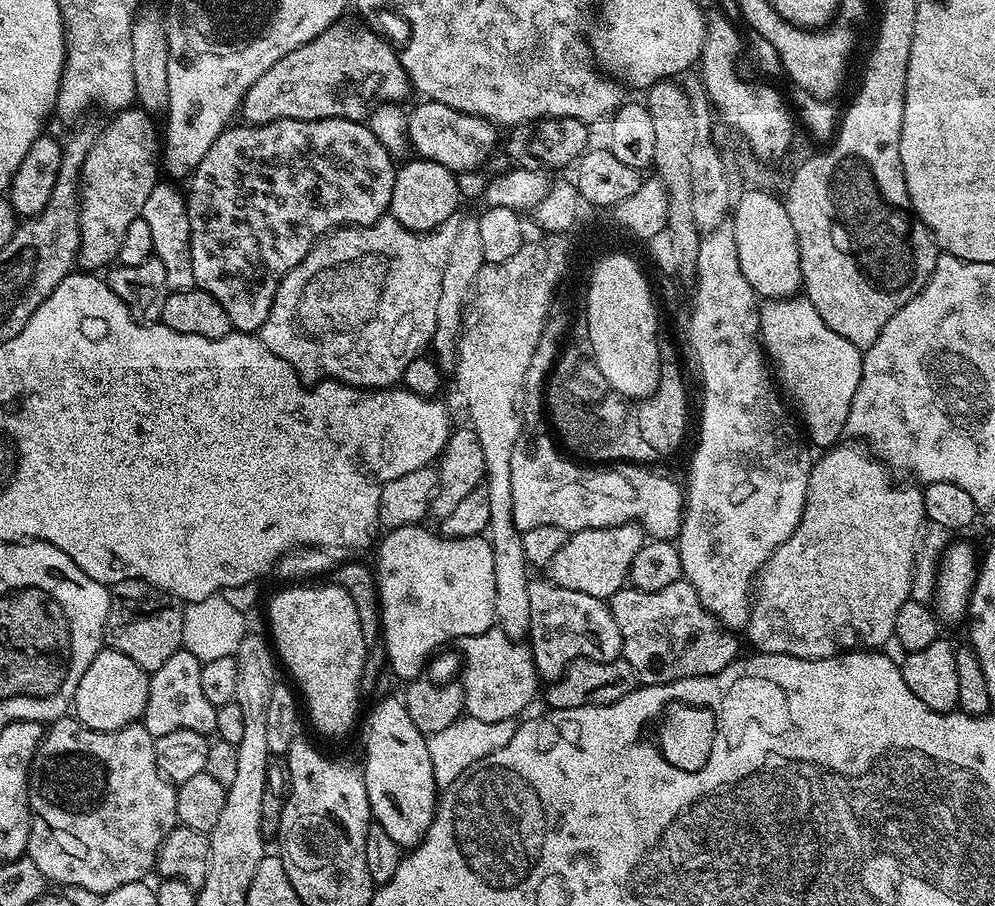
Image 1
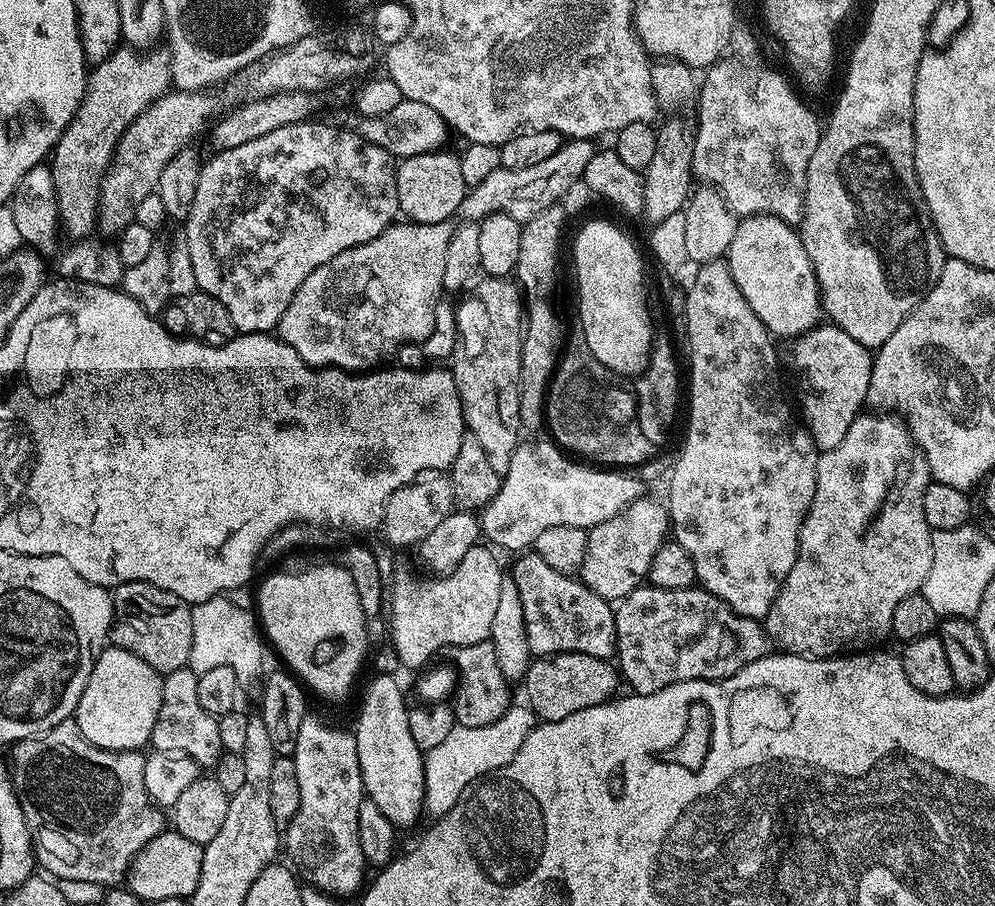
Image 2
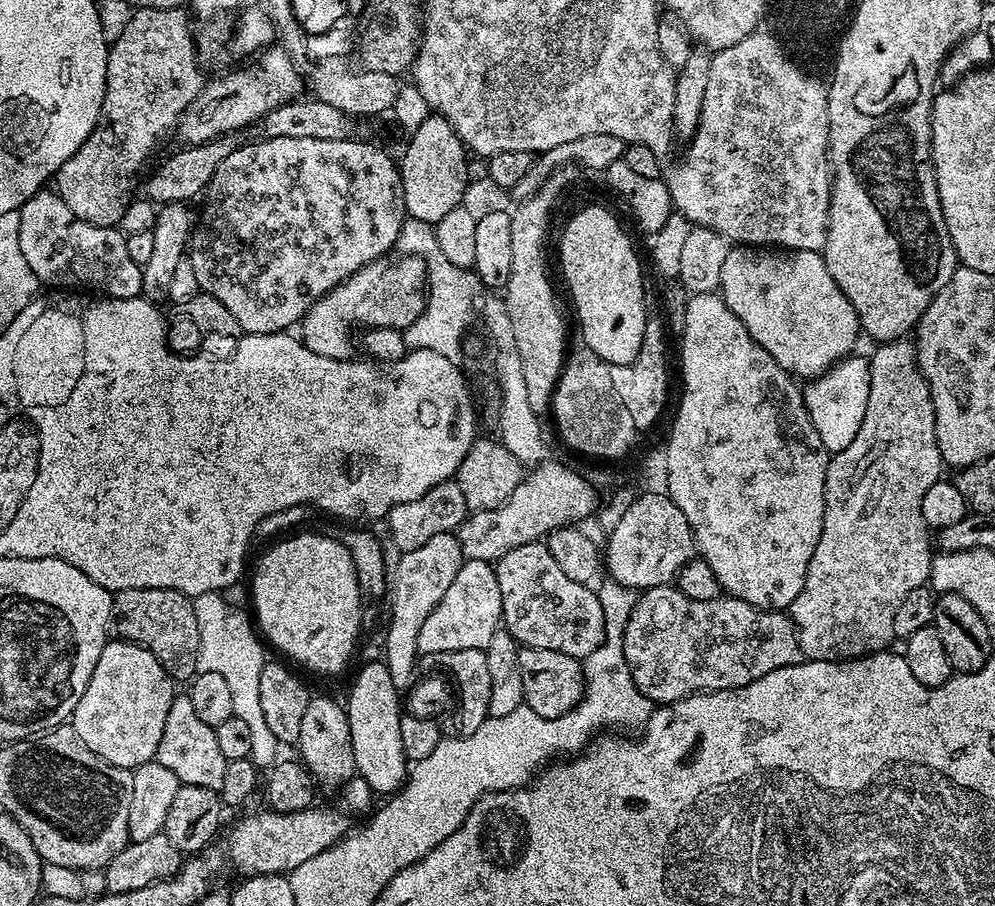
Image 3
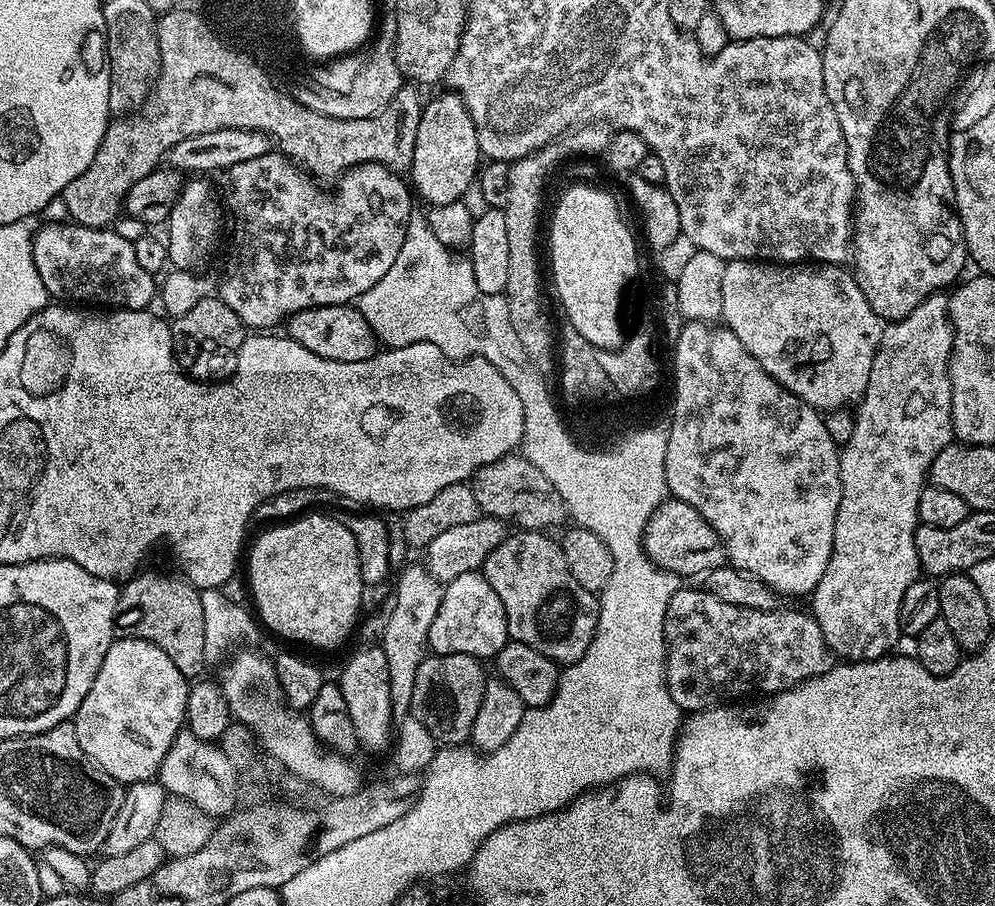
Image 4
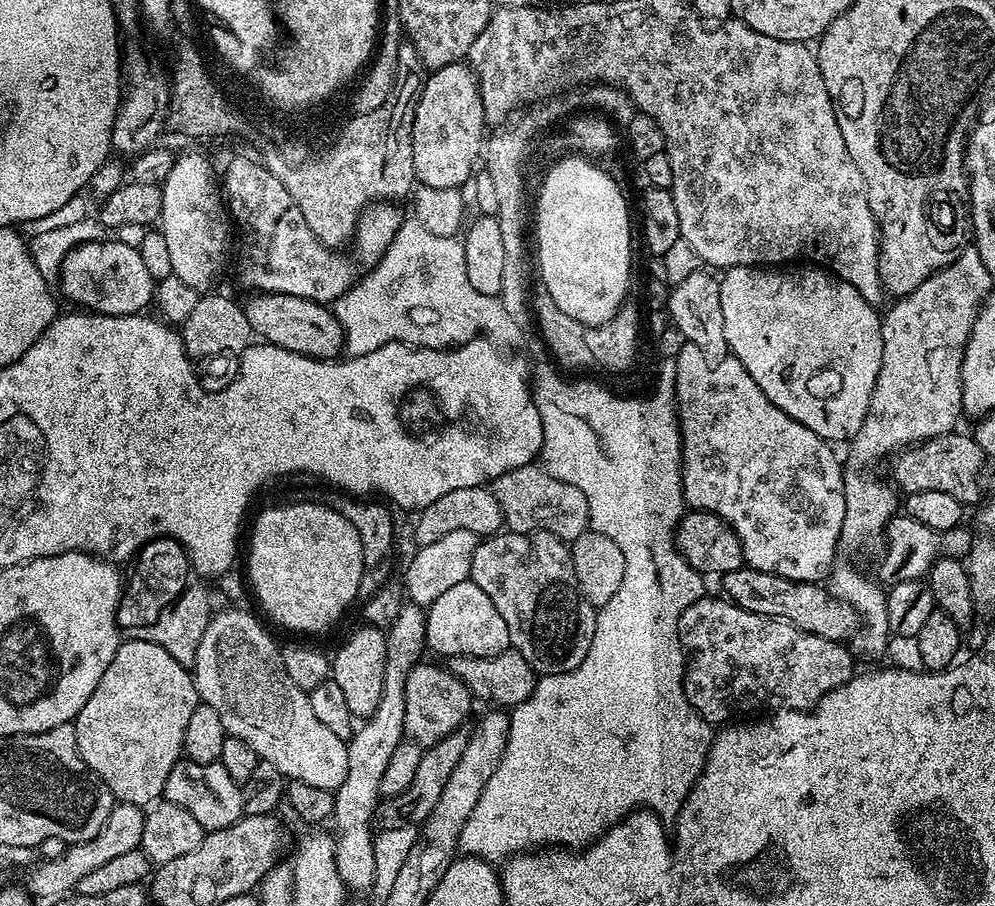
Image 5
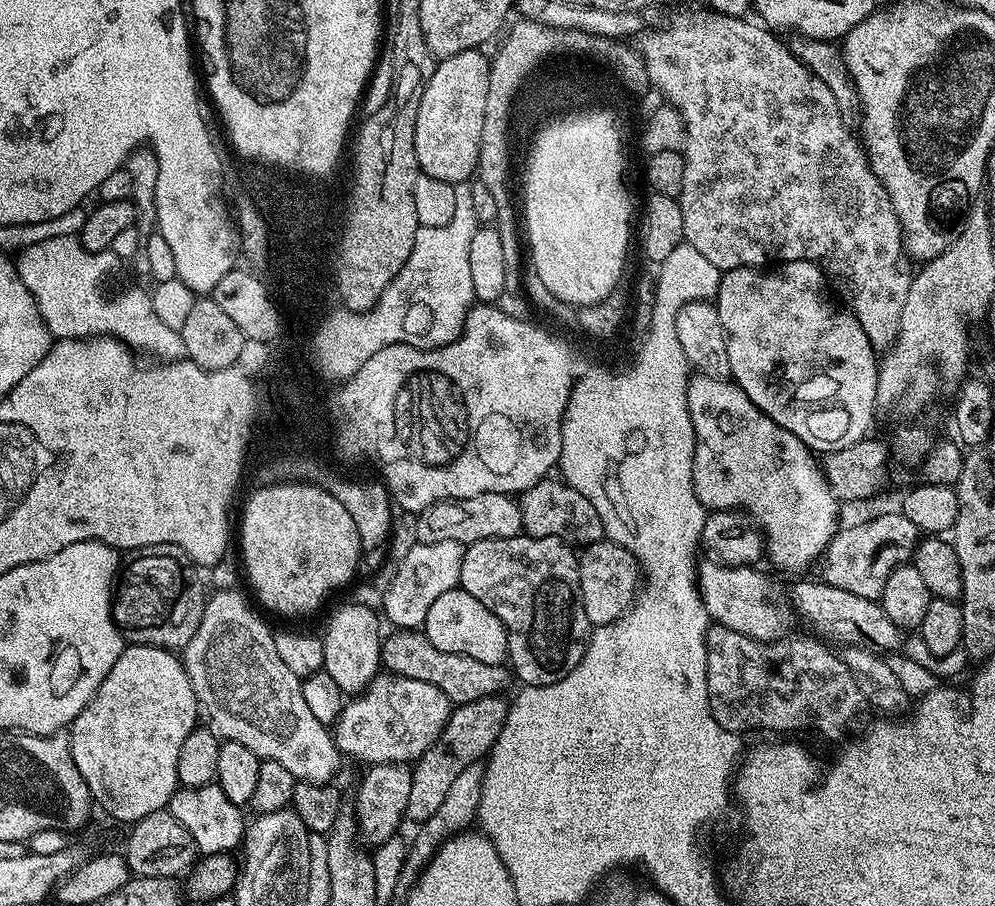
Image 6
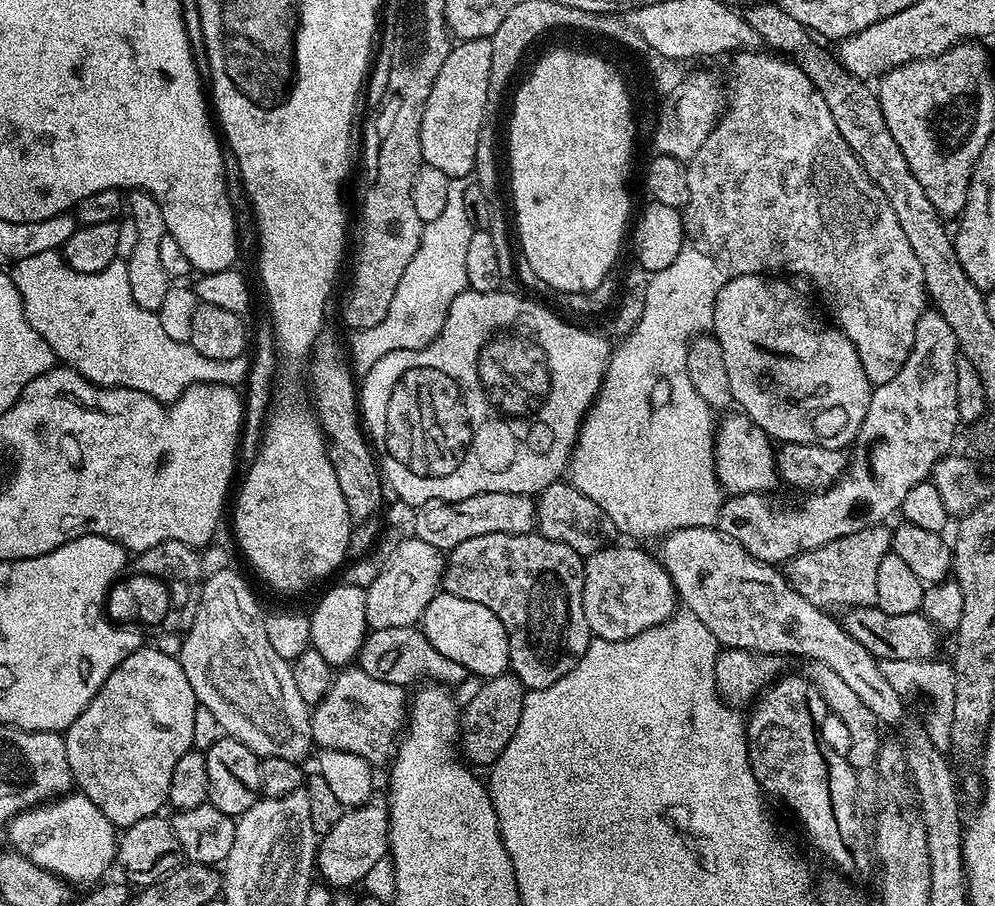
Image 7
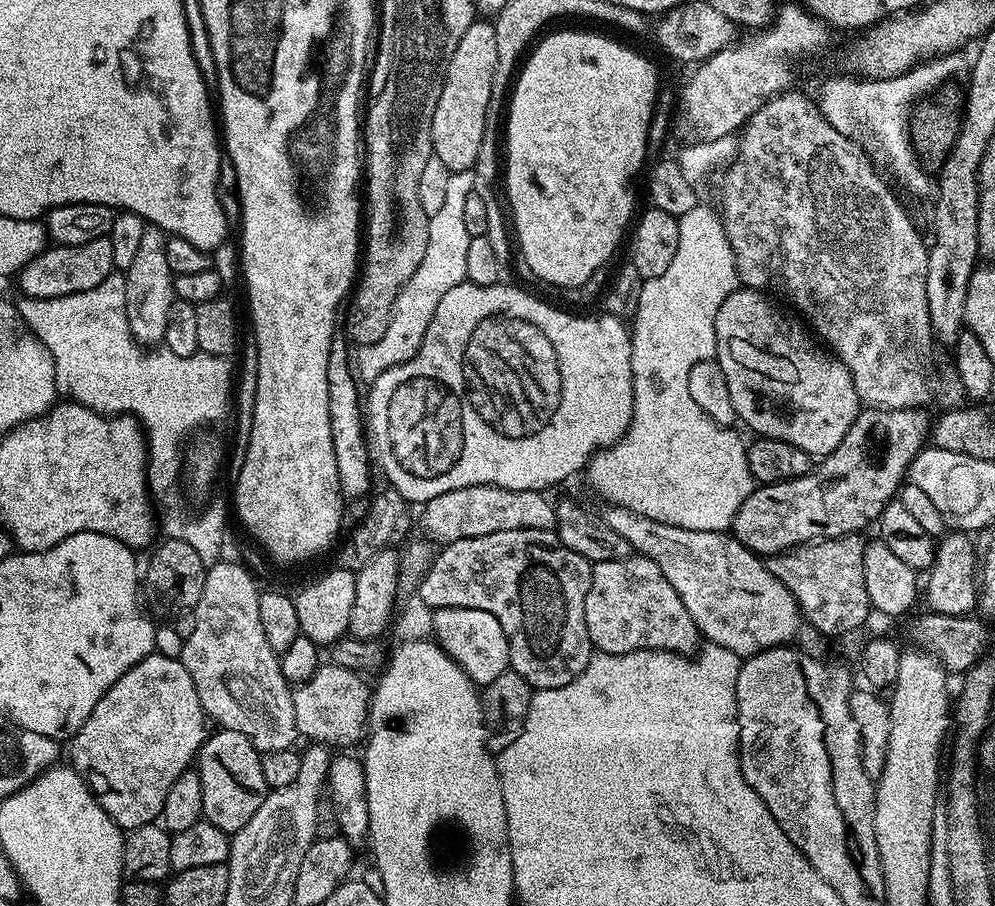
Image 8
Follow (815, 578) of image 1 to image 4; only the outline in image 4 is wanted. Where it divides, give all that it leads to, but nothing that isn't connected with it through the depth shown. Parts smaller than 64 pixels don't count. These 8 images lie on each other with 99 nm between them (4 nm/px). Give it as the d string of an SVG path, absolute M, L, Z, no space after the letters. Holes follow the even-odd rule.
M936 292L932 296L927 296L906 318L889 323L885 327L884 337L880 340L880 349L876 351L874 366L870 370L870 382L858 404L860 413L857 411L854 416L856 425L852 431L852 437L848 444L843 445L840 454L840 505L834 522L834 546L830 554L830 562L826 566L826 574L822 574L822 582L818 582L818 586L810 593L810 601L812 600L810 614L820 627L822 638L828 649L831 650L833 657L844 662L877 660L879 656L889 655L895 649L892 647L902 640L900 630L902 597L906 595L906 590L910 590L912 583L921 579L922 576L920 559L916 550L916 530L920 524L918 498L926 487L928 471L934 458L938 458L941 450L947 444L953 443L954 440L952 434L952 383L948 373L948 361L952 359L954 333L952 322L948 319L948 301L949 297L944 292Z

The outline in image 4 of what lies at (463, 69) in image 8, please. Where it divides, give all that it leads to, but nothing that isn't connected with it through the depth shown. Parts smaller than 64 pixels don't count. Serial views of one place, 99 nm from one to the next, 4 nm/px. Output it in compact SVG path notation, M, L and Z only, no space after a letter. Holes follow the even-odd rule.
M451 90L445 93L445 96L436 96L428 105L420 108L414 158L410 165L411 187L428 206L464 200L468 187L477 183L482 167L482 153L472 115L457 93Z

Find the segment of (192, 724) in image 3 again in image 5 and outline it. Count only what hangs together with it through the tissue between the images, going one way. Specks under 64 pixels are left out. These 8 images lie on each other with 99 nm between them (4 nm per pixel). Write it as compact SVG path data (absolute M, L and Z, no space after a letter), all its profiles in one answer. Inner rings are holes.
M187 758L177 760L166 778L163 799L174 802L174 806L182 806L182 810L190 810L190 814L194 814L194 819L204 827L205 833L222 830L226 826L234 826L234 822L244 817L244 793L241 785L237 784L234 778L230 778L230 774L218 762L199 764Z

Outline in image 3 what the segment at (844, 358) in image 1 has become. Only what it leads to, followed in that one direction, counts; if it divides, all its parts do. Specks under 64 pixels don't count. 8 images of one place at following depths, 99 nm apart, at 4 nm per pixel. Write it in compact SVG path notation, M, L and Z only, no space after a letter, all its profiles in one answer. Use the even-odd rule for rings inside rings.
M855 356L836 361L822 375L809 379L802 388L810 422L814 422L814 430L818 430L818 438L822 438L822 446L826 446L829 454L846 450L862 427L862 418L866 418L866 402L870 398L869 361Z

